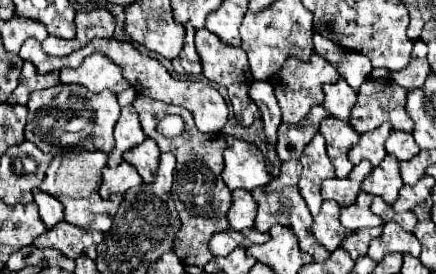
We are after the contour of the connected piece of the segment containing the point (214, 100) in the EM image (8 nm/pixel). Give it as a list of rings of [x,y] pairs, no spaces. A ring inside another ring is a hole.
[[[95,38],[93,42],[95,42],[95,52],[109,56],[117,66],[123,68],[125,80],[135,88],[137,94],[161,100],[165,104],[175,104],[175,106],[187,108],[193,114],[193,120],[195,120],[195,126],[199,132],[219,132],[225,126],[227,104],[225,104],[223,96],[217,92],[217,88],[203,84],[203,82],[189,82],[189,80],[173,78],[159,60],[143,56],[137,48],[133,48],[131,42],[123,42],[117,38]]]

